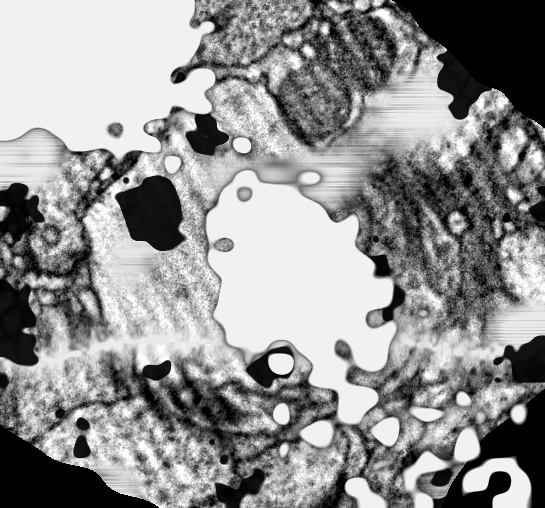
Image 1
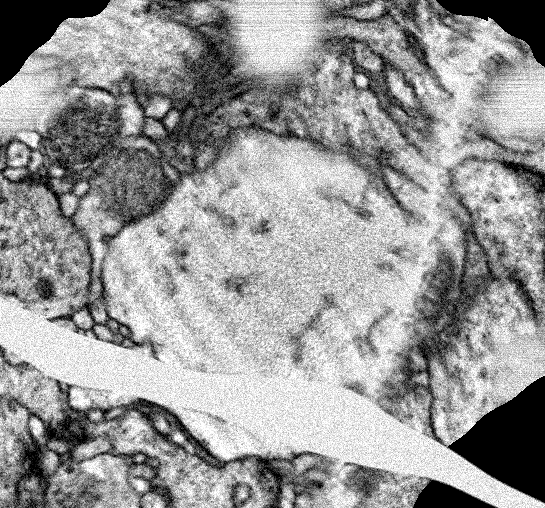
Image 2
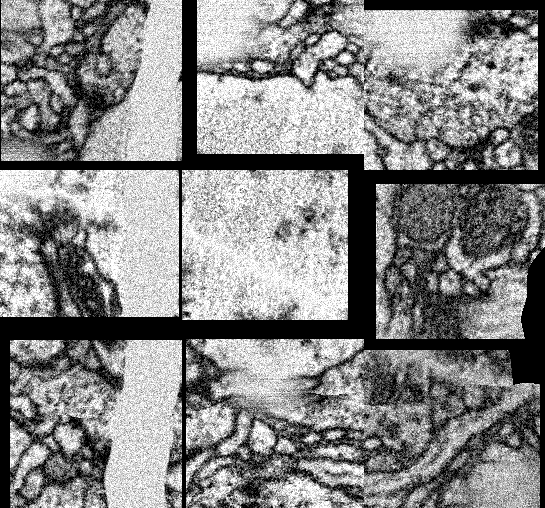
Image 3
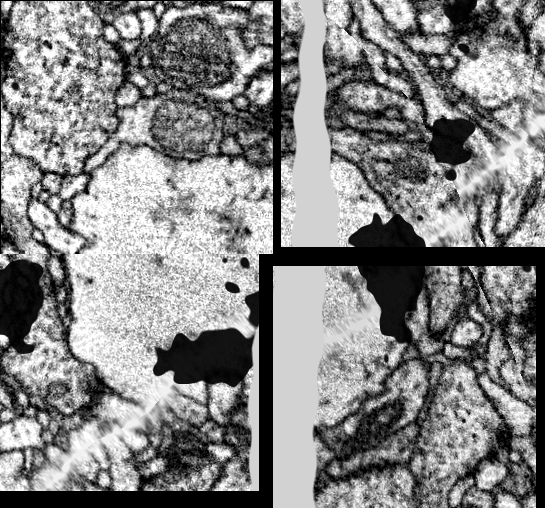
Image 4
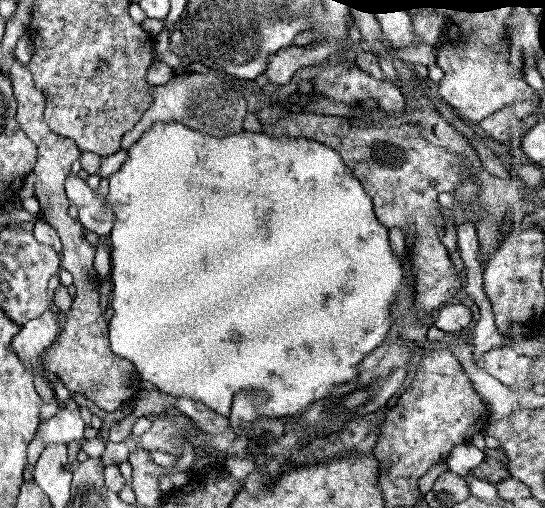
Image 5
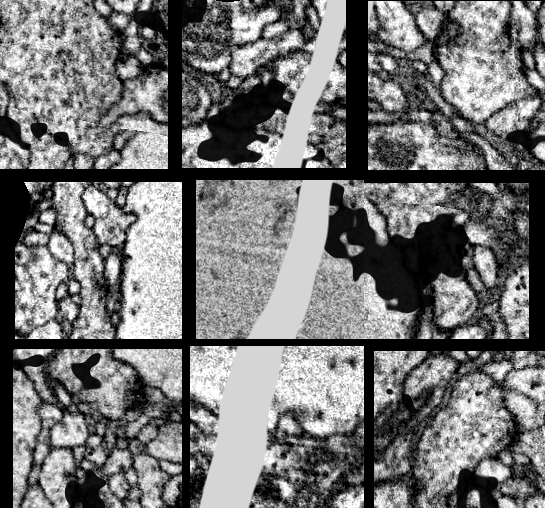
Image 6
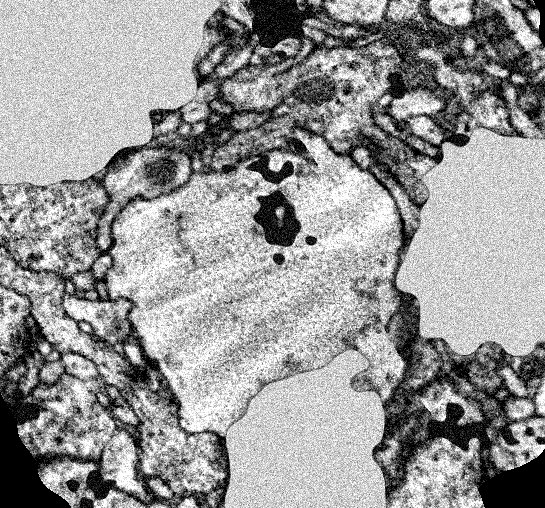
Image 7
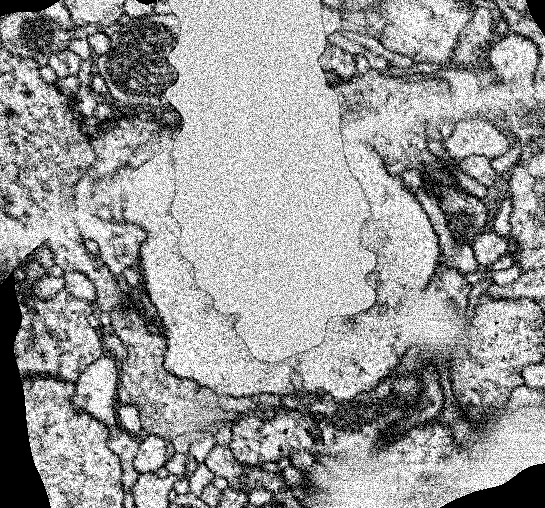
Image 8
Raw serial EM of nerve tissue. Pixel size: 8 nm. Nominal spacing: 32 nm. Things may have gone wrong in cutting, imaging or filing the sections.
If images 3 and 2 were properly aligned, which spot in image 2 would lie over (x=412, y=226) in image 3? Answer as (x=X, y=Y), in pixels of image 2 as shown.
(x=152, y=177)

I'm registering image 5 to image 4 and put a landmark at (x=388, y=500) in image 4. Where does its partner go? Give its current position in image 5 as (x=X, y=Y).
(x=351, y=486)

